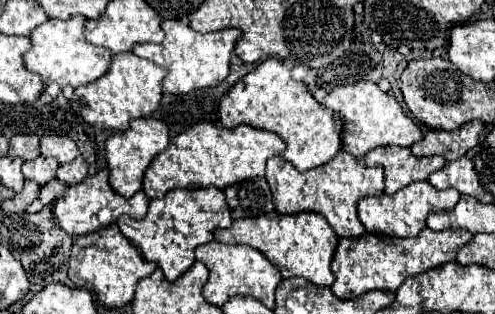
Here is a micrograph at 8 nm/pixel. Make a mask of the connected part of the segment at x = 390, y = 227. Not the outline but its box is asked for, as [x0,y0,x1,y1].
[357,181,461,237]

